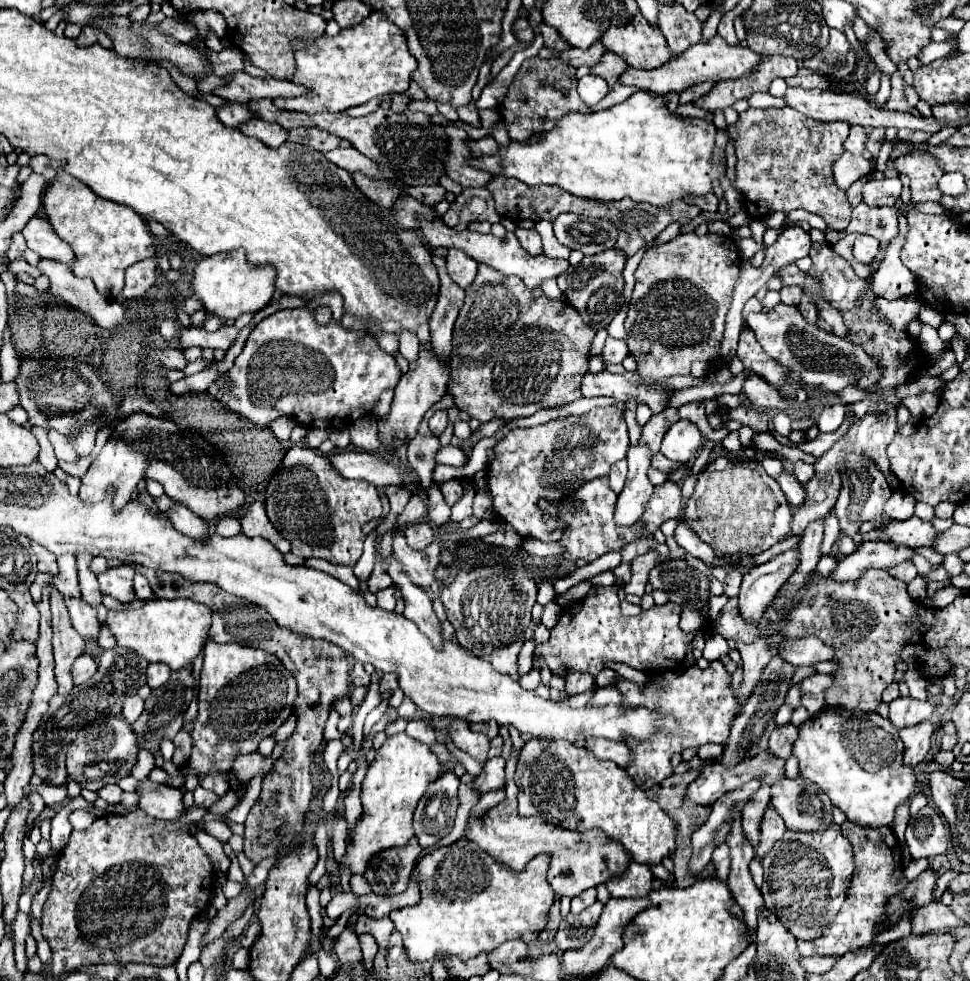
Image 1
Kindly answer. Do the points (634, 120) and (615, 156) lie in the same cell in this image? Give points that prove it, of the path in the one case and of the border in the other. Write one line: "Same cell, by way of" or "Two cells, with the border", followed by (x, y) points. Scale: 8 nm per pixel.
Same cell, by way of (615, 132)

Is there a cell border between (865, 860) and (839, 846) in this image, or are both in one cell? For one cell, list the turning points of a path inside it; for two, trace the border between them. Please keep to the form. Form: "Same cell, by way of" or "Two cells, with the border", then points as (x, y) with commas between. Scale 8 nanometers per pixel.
Two cells, with the border (825, 929), (832, 924), (838, 911), (842, 908), (848, 894), (851, 878), (855, 873), (853, 847), (850, 841), (842, 835), (841, 826)

